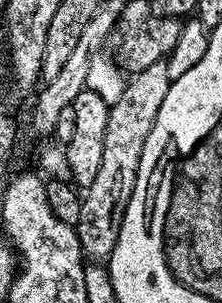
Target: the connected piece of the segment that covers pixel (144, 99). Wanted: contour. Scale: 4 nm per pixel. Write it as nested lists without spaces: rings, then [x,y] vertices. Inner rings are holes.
[[[167,60],[151,63],[151,67],[132,74],[128,80],[126,85],[124,82],[123,88],[109,106],[106,134],[103,135],[103,159],[99,162],[95,183],[91,183],[91,187],[84,190],[79,223],[75,227],[82,254],[93,263],[101,263],[108,259],[119,239],[119,227],[123,223],[135,175],[139,171],[143,143],[147,143],[147,135],[151,135],[151,127],[155,127],[155,115],[159,115],[163,99],[167,99],[170,82],[167,75]]]

